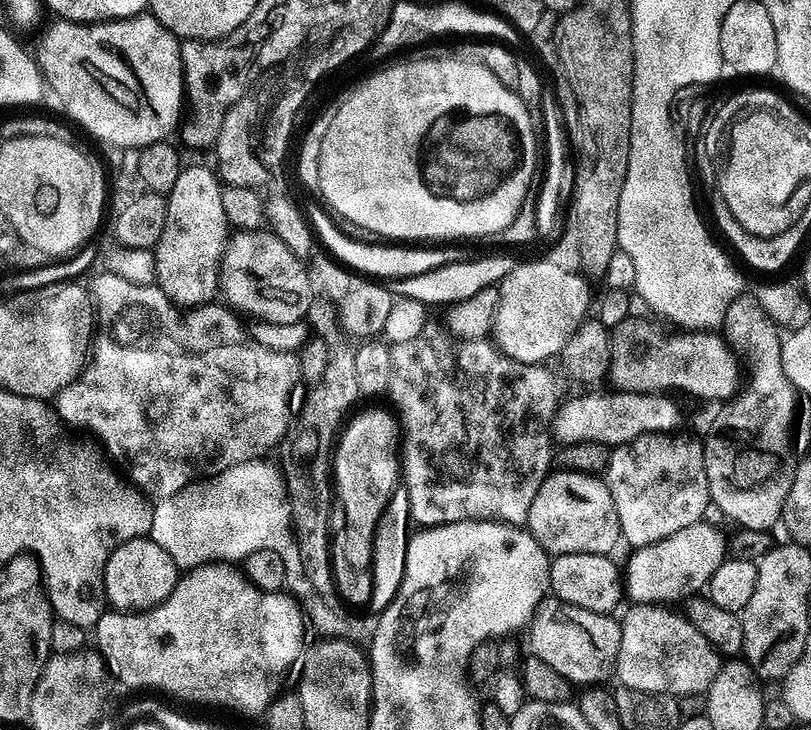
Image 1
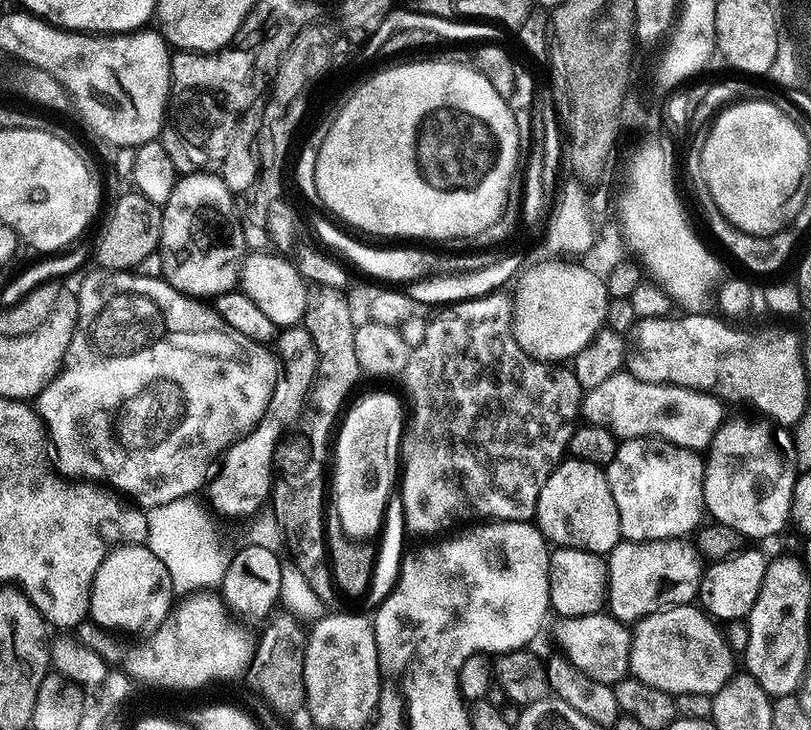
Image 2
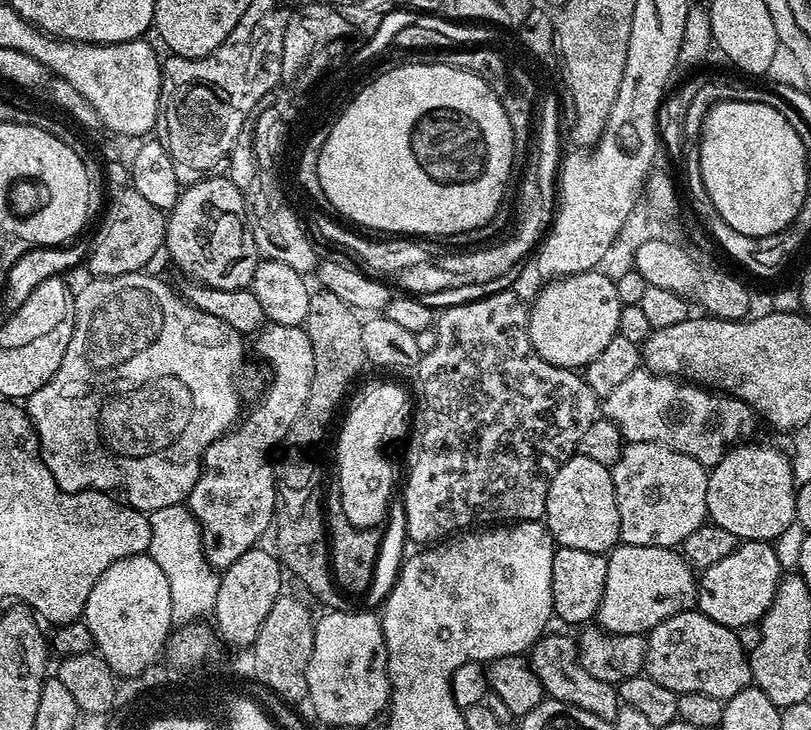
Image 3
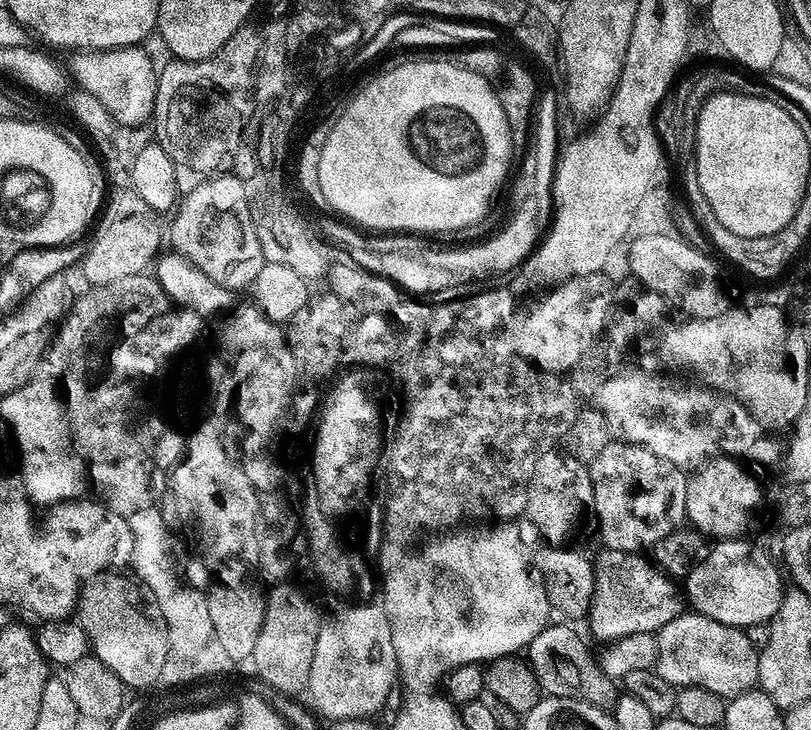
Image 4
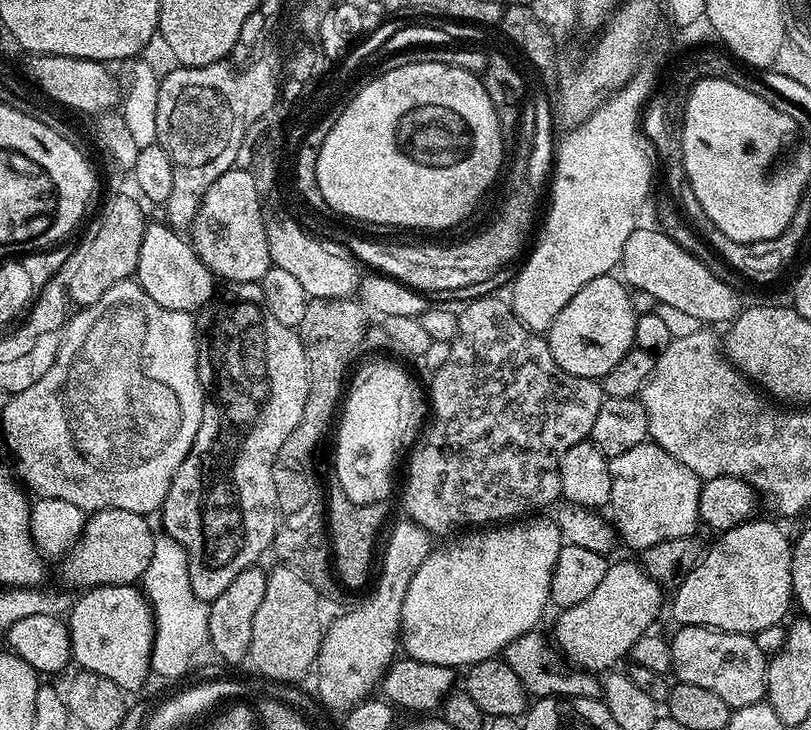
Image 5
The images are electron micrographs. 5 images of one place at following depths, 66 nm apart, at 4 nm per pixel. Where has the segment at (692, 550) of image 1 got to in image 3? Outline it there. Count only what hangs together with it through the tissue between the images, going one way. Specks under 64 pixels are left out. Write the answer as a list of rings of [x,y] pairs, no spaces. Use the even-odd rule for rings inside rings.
[[[617,543],[606,559],[606,586],[598,613],[599,627],[606,632],[627,638],[631,632],[651,630],[674,613],[685,611],[687,604],[684,603],[693,599],[697,585],[693,569],[680,552],[671,547]]]

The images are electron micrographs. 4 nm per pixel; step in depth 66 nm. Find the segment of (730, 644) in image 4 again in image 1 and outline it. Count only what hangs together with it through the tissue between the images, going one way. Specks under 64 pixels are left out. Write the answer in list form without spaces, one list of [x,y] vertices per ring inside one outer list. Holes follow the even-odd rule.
[[[635,604],[620,620],[620,654],[616,659],[615,675],[625,688],[661,692],[663,696],[682,697],[686,694],[707,693],[720,670],[722,656],[715,646],[691,623],[687,615],[672,612],[671,607],[658,604]]]

